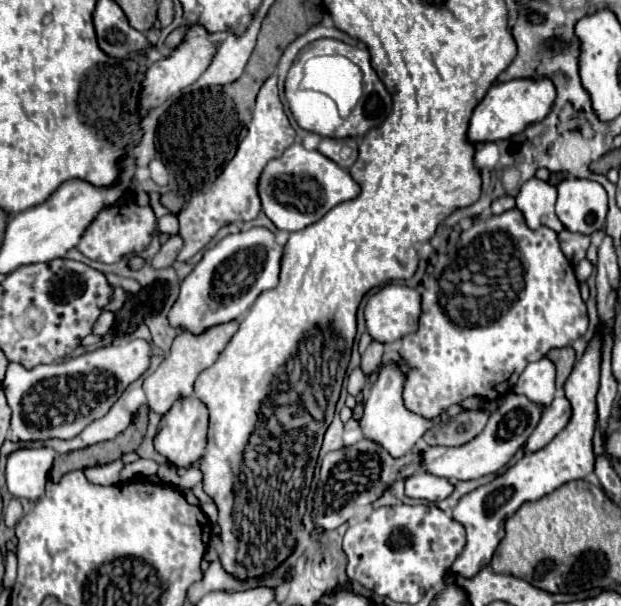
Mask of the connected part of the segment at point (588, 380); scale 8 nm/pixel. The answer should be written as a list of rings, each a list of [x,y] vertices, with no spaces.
[[[598,324],[598,332],[588,342],[584,356],[574,364],[574,370],[564,384],[566,400],[572,406],[572,418],[566,424],[566,428],[560,434],[556,434],[556,438],[542,450],[524,454],[514,466],[510,466],[504,474],[496,476],[490,484],[484,484],[476,488],[474,492],[466,494],[452,510],[454,520],[460,522],[466,530],[464,552],[452,564],[454,574],[462,578],[474,578],[482,568],[490,564],[496,546],[504,538],[506,518],[512,516],[524,502],[540,500],[542,496],[554,492],[562,484],[580,480],[592,474],[594,470],[594,446],[592,444],[594,444],[594,432],[598,424],[596,394],[600,388],[600,364],[602,364],[602,344],[604,344],[602,332],[600,332],[602,328],[604,324]]]

